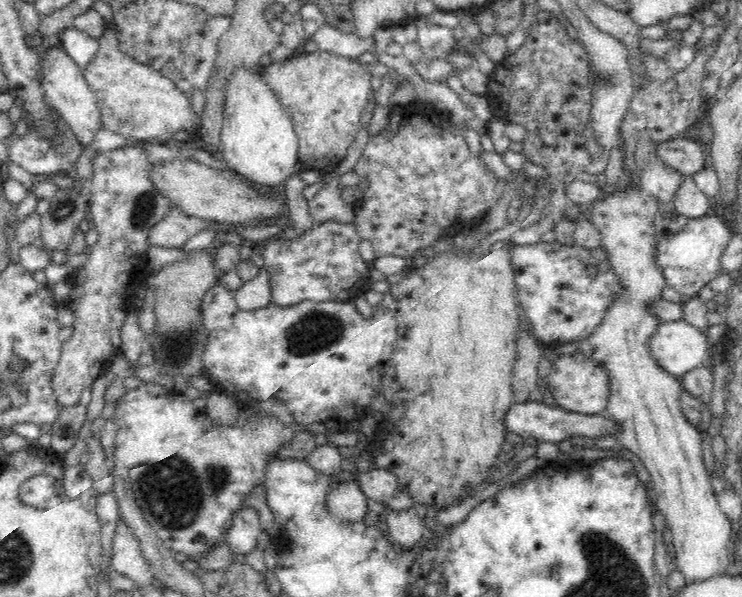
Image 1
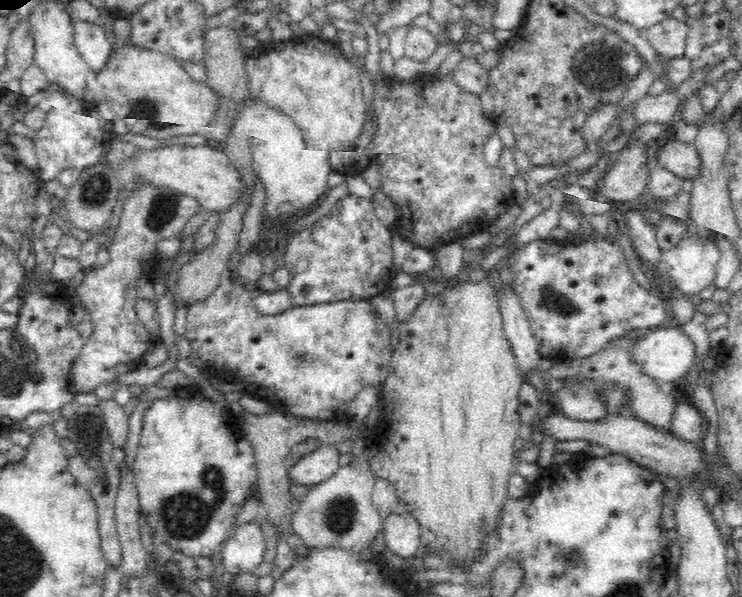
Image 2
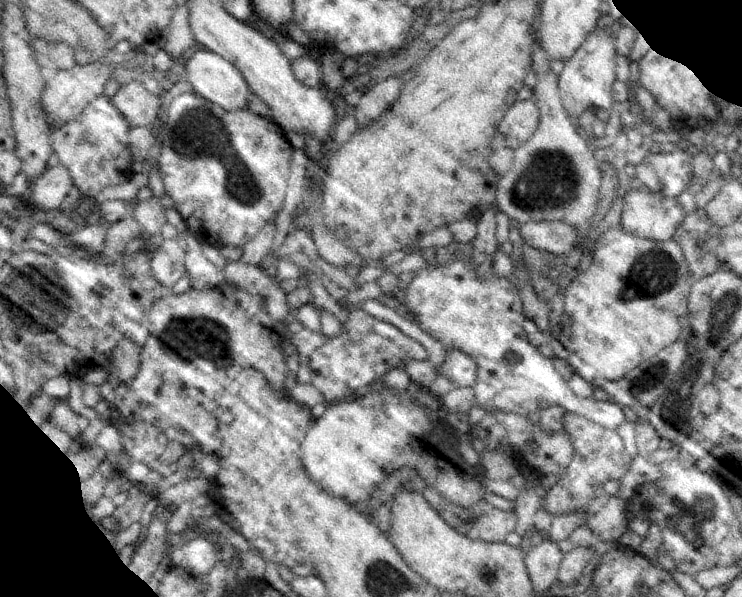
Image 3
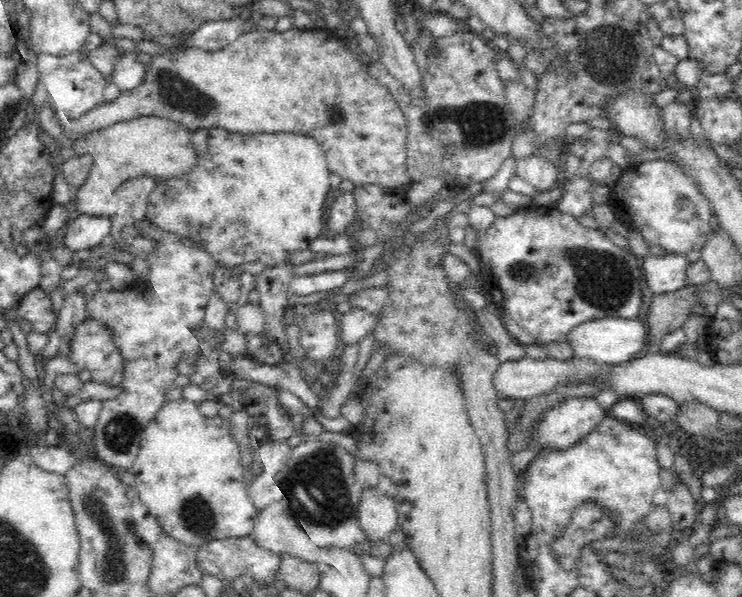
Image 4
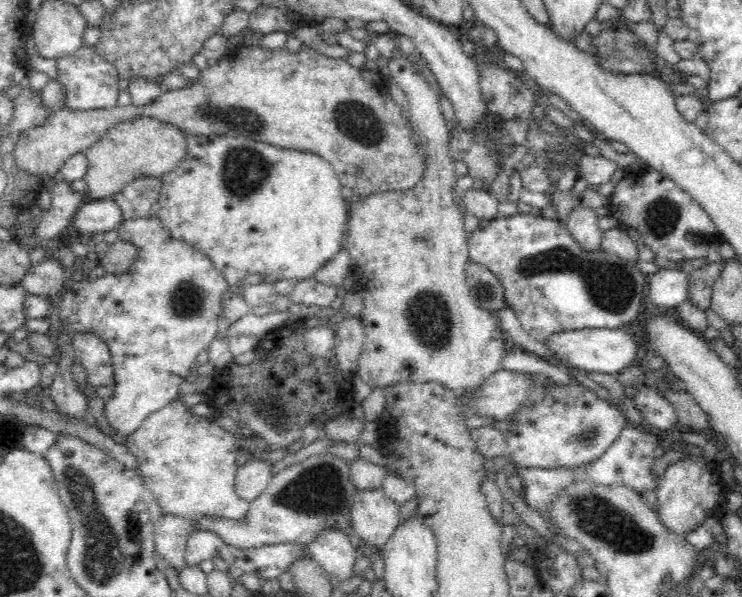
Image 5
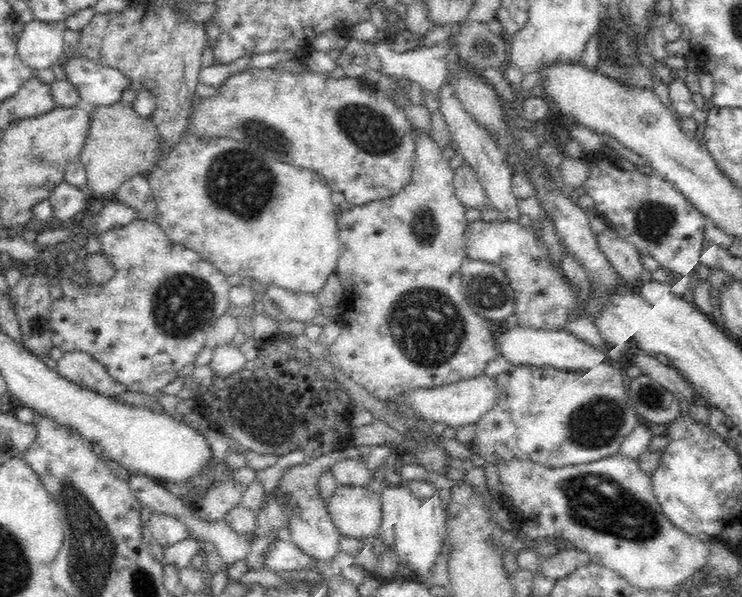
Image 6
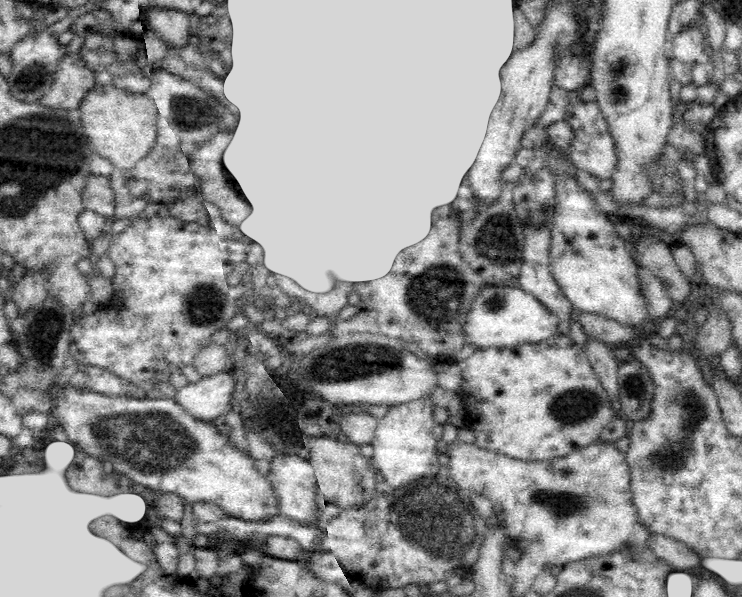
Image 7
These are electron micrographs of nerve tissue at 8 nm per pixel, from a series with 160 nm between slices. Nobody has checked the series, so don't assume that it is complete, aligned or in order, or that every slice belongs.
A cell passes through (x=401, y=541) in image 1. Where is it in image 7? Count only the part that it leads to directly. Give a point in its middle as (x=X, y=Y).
(x=339, y=475)

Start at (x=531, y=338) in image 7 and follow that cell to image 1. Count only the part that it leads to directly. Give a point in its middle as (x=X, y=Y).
(x=679, y=347)

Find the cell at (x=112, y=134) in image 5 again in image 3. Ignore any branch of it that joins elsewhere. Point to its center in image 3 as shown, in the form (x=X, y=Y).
(x=452, y=561)

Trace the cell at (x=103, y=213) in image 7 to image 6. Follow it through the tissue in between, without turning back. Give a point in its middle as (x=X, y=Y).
(x=67, y=200)

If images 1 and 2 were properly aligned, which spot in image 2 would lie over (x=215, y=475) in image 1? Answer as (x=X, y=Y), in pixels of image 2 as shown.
(x=217, y=483)

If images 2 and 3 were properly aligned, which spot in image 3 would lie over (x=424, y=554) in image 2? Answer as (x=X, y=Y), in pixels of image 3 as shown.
(x=517, y=87)

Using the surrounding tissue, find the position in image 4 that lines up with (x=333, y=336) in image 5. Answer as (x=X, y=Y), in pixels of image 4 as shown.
(x=328, y=327)

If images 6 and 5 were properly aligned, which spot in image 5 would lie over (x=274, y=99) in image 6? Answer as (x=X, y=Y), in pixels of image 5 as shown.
(x=282, y=92)

